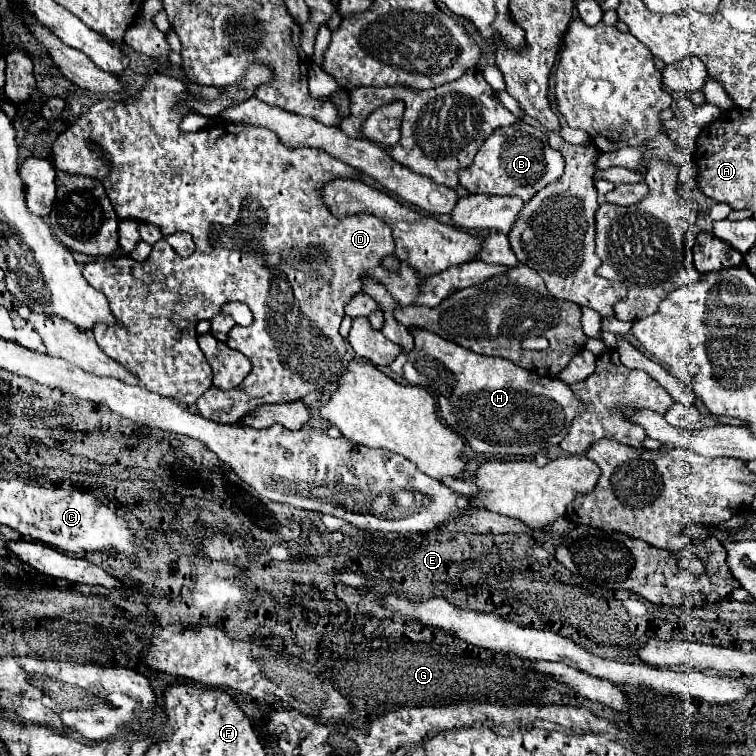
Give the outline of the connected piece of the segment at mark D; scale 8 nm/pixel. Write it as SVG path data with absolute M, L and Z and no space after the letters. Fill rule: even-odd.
M250 64L238 88L224 86L216 100L204 100L188 90L186 80L155 72L146 78L146 86L136 98L120 102L100 100L92 104L88 112L62 132L52 146L56 168L98 178L108 196L118 204L116 212L120 218L126 216L152 222L164 236L168 236L168 232L188 232L194 238L196 250L188 258L178 256L166 240L160 240L154 244L146 262L134 262L130 256L102 258L84 266L84 278L96 290L106 294L110 310L118 320L114 328L106 328L102 324L94 328L92 334L102 352L110 354L126 370L134 372L140 378L140 384L150 392L174 398L186 406L192 406L198 400L198 414L218 424L234 424L246 412L252 412L262 404L300 400L308 394L306 388L316 390L320 384L336 384L346 354L346 342L338 334L338 328L346 316L344 306L354 296L354 290L364 290L364 278L374 278L384 284L388 294L402 306L438 306L454 292L508 270L498 268L498 264L476 260L446 268L428 278L418 276L418 272L406 262L400 262L398 270L390 272L382 266L382 258L396 256L390 228L372 214L338 218L322 200L322 188L330 180L362 180L360 170L340 162L320 148L288 148L272 130L262 126L218 124L198 132L180 130L180 122L184 118L182 106L186 108L186 114L196 112L204 116L218 116L230 106L252 98L254 88L270 80L272 72L264 64ZM90 144L96 144L98 150L102 150L102 156L100 152L94 152ZM232 300L248 304L254 314L254 322L250 326L234 326L228 333L226 344L248 356L254 368L238 388L224 392L210 388L212 368L198 348L194 328L200 320L218 314L224 302Z

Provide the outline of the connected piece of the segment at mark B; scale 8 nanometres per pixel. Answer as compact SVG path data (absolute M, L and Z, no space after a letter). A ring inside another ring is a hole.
M516 122L512 126L498 128L488 140L484 140L474 162L458 170L458 182L470 194L518 196L528 202L538 190L548 186L552 180L558 180L562 172L564 158L558 150L548 146L546 134L526 122Z

